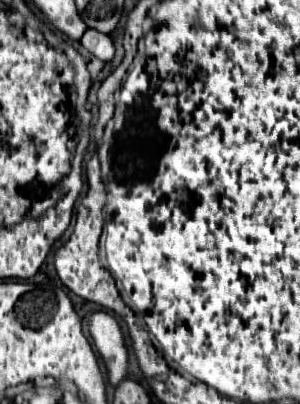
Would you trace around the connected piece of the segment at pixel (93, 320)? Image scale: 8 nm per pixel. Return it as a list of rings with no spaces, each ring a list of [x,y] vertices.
[[[102,310],[92,312],[88,316],[88,332],[104,360],[108,382],[116,386],[128,374],[128,350],[124,346],[124,336],[118,322]]]

